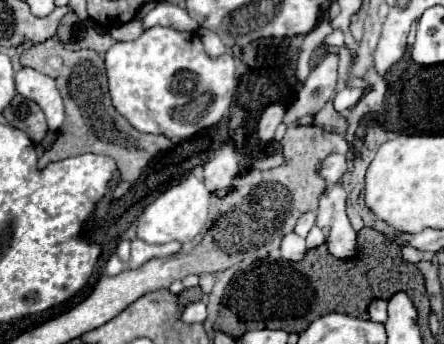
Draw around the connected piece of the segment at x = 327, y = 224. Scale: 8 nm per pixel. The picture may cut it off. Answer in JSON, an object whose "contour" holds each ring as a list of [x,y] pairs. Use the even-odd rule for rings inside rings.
{"contour":[[[337,182],[323,192],[317,208],[317,226],[325,234],[329,252],[341,260],[355,256],[357,248],[357,232],[345,214],[345,200],[347,192],[343,184]]]}

